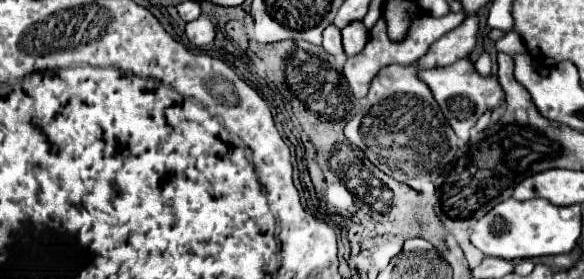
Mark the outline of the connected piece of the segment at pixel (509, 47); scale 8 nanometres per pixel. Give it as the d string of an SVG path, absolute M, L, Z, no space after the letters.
M508 32L500 40L500 50L508 52L508 54L524 54L526 52L526 44L524 44L524 40L518 34Z

